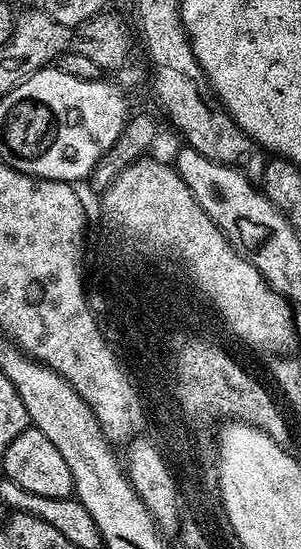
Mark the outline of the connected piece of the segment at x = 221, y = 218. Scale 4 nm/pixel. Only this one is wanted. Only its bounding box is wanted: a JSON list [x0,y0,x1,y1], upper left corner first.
[175,145,263,249]

